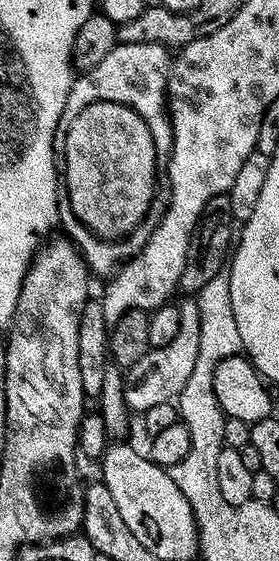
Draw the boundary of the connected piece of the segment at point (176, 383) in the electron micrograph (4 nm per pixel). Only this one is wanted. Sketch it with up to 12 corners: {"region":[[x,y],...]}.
{"region":[[196,298],[180,304],[179,329],[127,375],[130,412],[181,394],[199,355]]}

